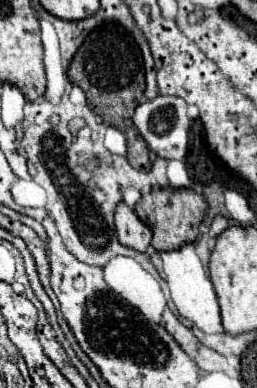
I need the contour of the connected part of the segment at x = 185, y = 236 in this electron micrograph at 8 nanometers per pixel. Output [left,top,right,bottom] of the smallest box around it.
[135,188,207,252]

